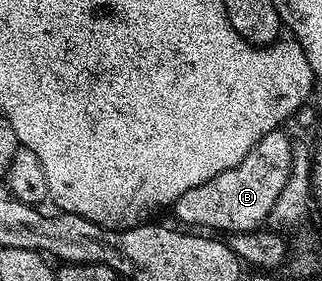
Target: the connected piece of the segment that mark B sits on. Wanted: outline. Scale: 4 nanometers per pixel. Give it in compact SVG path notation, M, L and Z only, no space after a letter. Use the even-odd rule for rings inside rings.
M286 128L269 129L258 144L252 146L249 155L229 171L206 181L201 187L188 193L174 206L173 212L180 226L194 227L199 231L220 229L223 235L254 233L262 221L271 216L277 197L290 181L293 167L293 137L286 133ZM196 225L196 226L195 226Z

